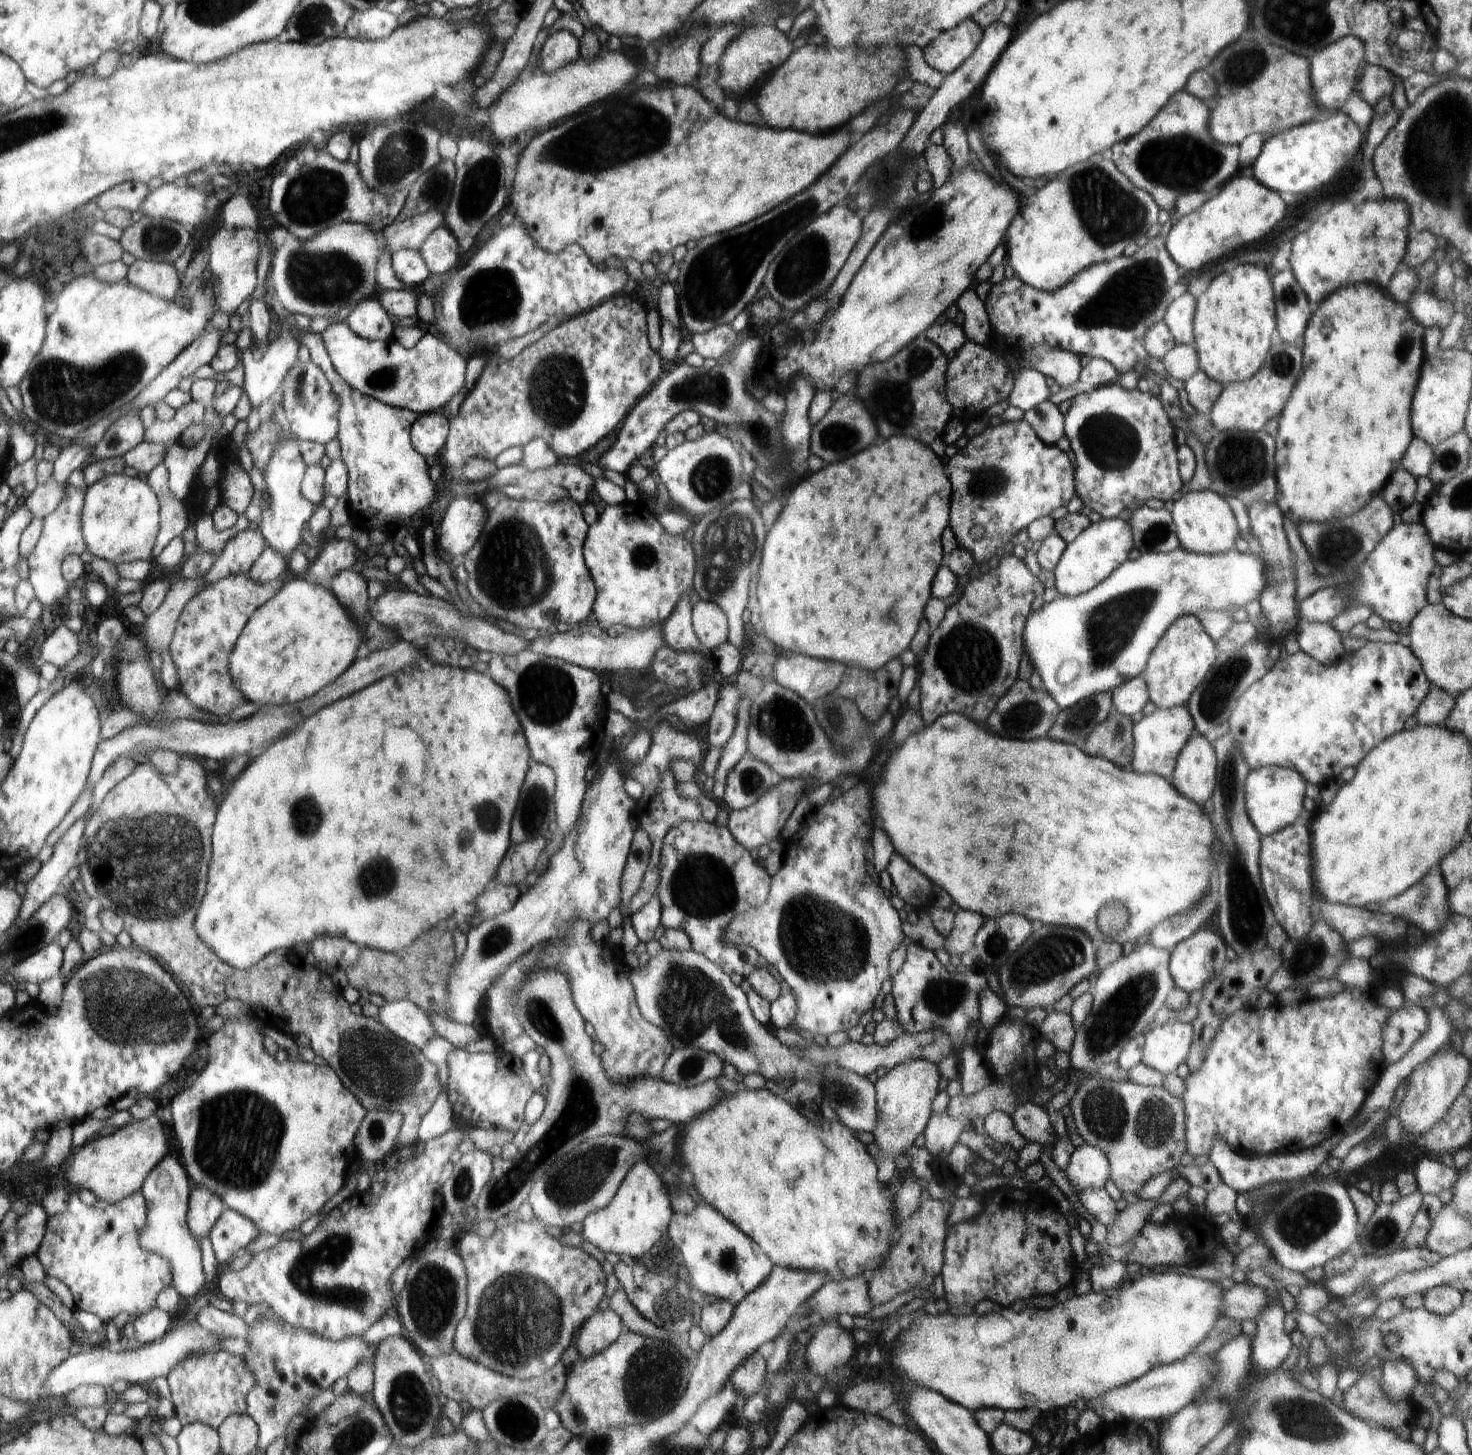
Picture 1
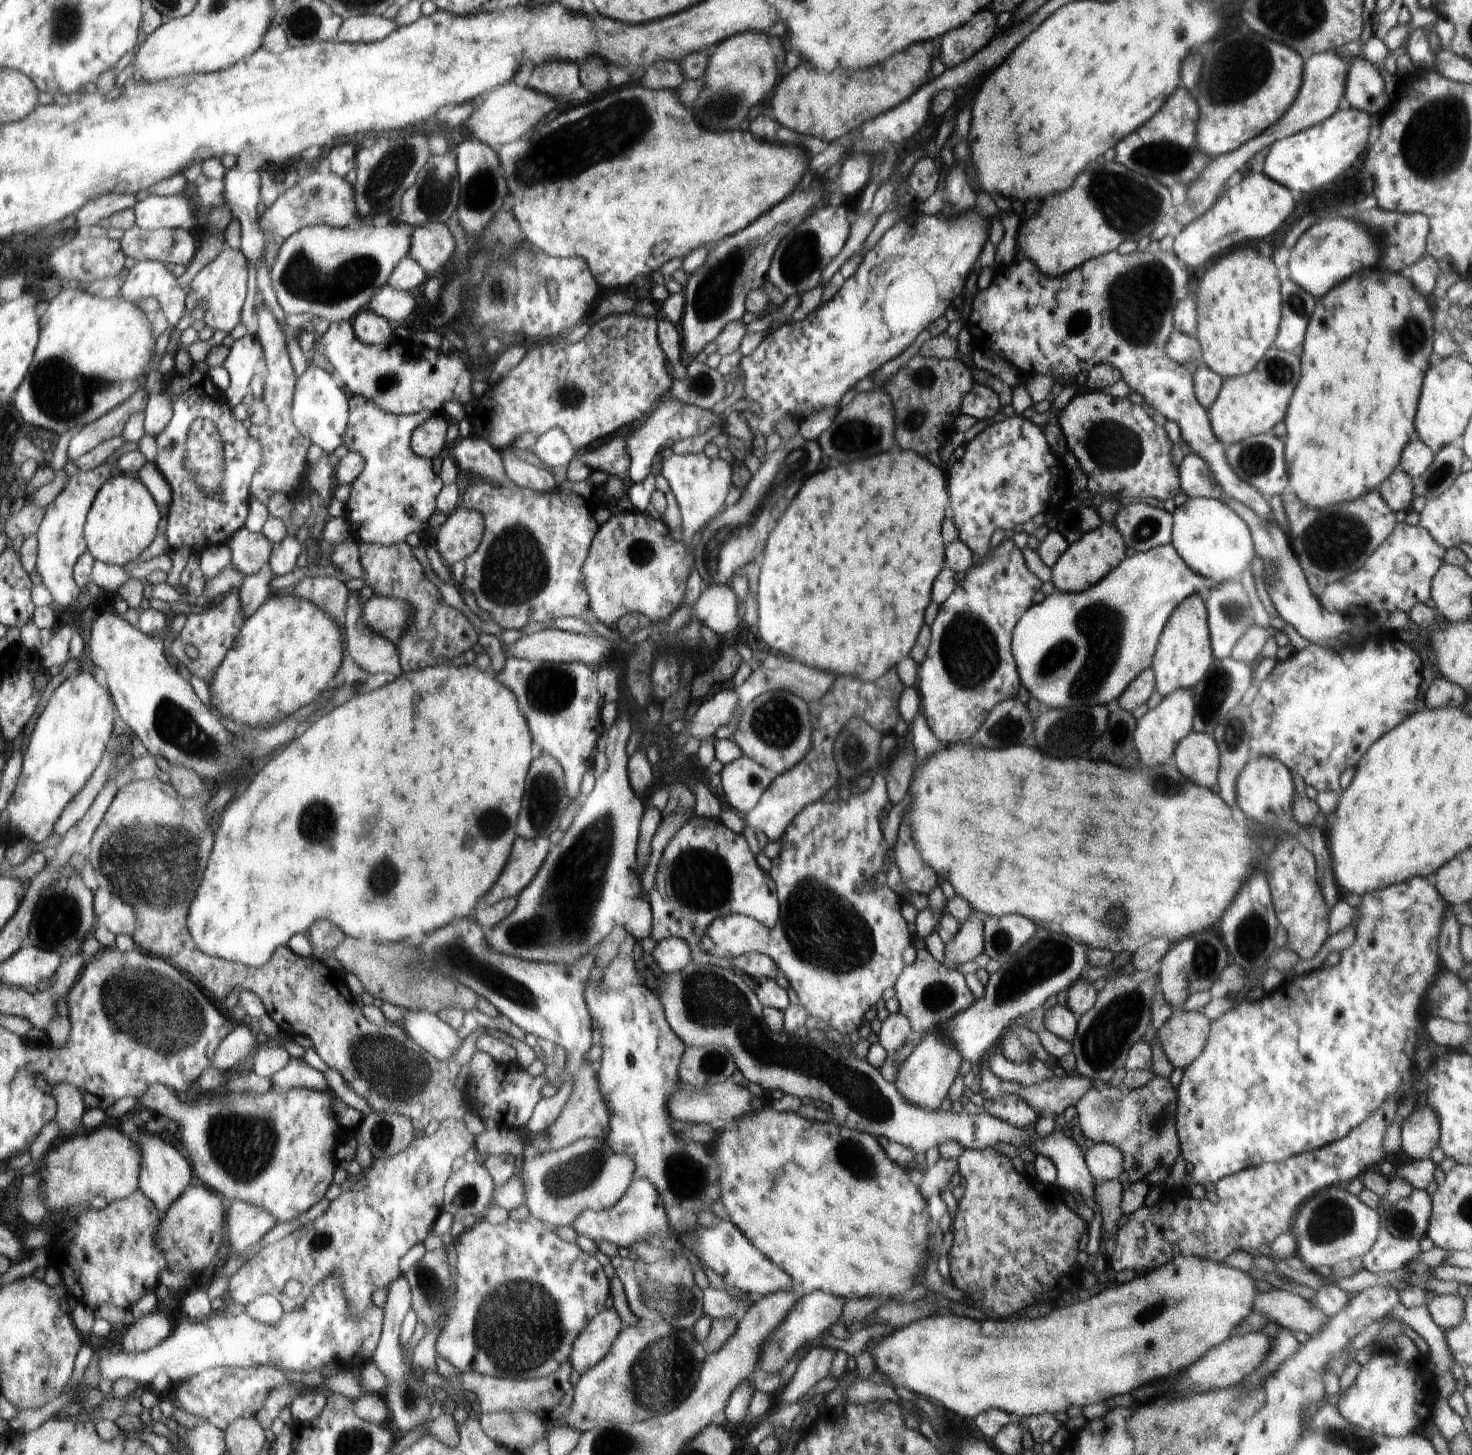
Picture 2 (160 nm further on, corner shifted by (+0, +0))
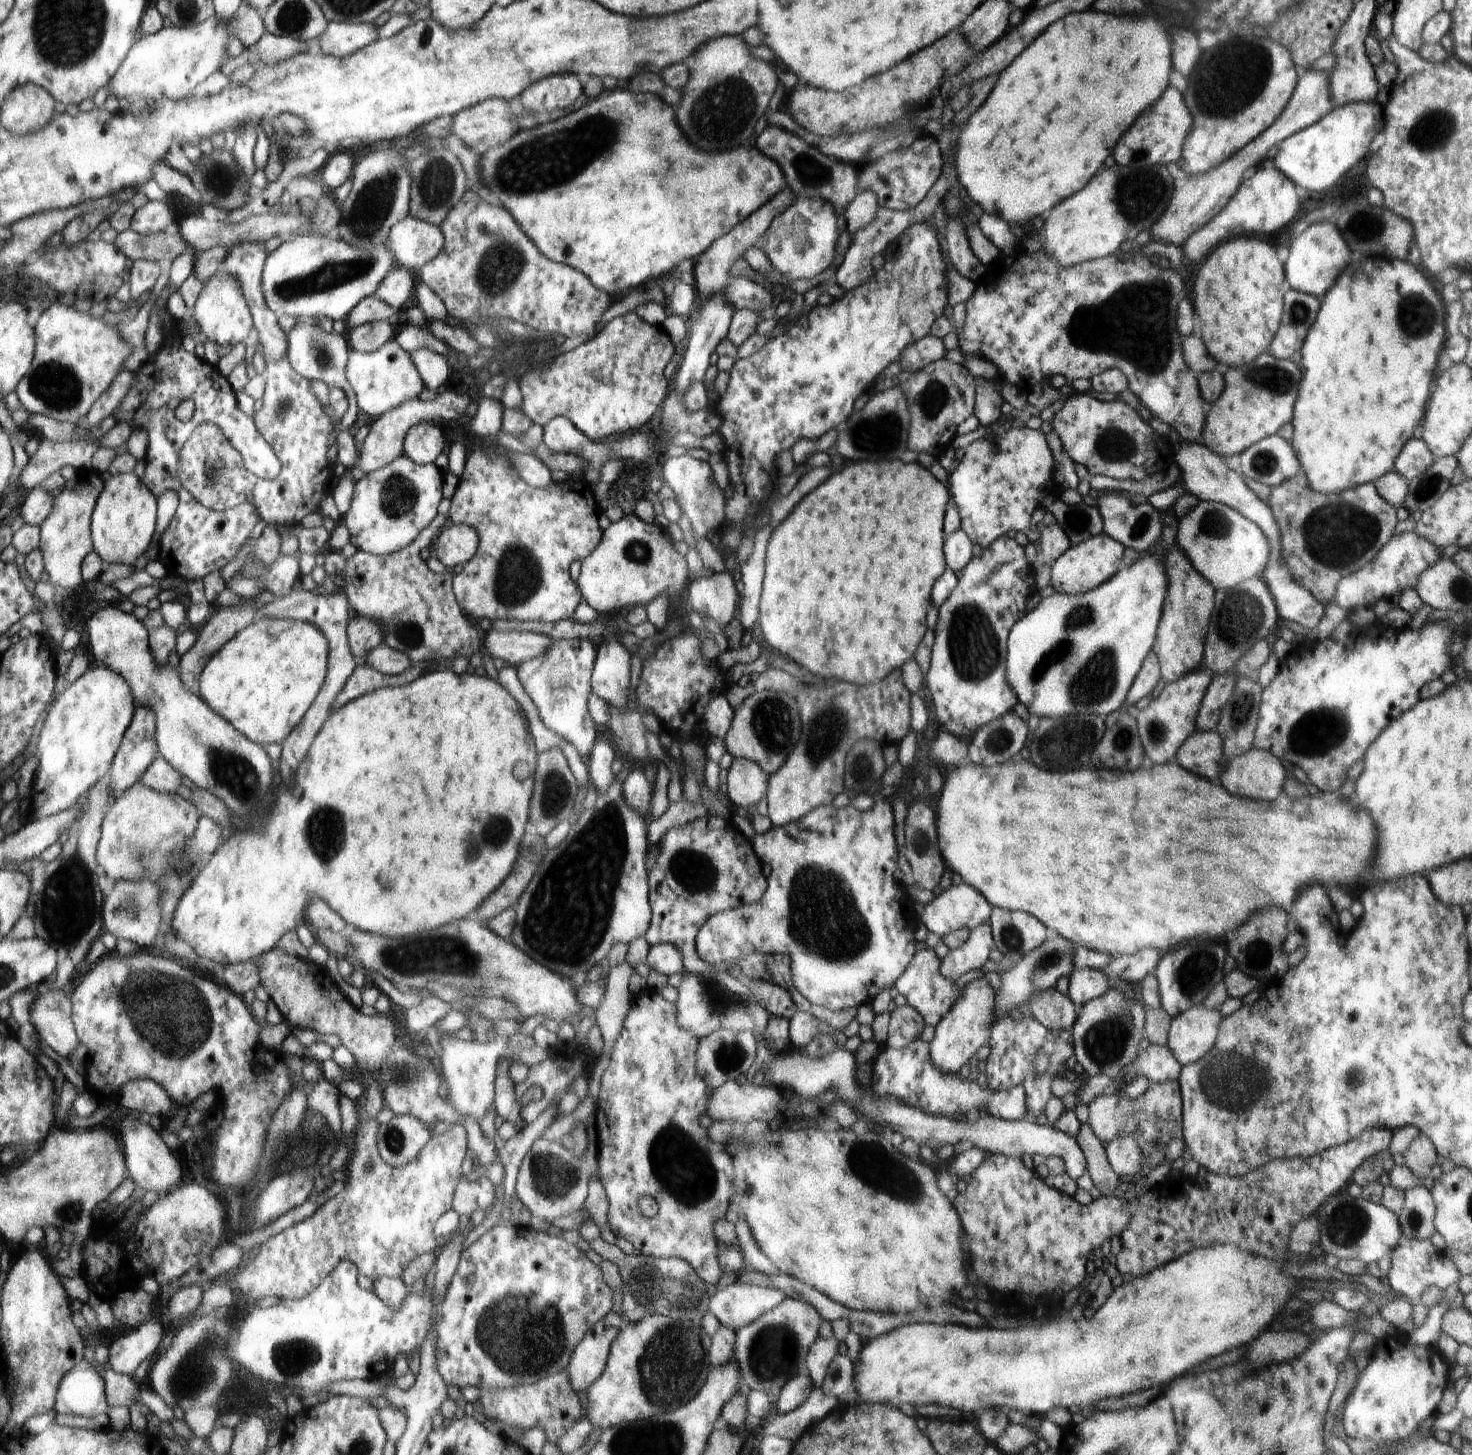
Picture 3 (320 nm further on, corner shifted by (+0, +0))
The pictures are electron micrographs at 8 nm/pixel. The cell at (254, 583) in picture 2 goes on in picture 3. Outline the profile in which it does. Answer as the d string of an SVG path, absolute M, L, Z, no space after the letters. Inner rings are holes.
M245 600L243 604L236 605L229 609L218 608L213 610L210 617L206 621L206 625L197 636L195 645L180 657L179 675L183 685L187 687L190 692L198 694L199 676L208 666L210 659L216 654L229 640L232 640L238 632L244 630L247 626L252 624L254 617L258 613L259 606L253 601Z

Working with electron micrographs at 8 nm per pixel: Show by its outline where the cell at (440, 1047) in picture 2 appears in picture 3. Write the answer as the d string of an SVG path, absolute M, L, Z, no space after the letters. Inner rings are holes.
M444 1032L439 1036L440 1066L442 1074L450 1090L450 1100L460 1110L462 1116L472 1118L476 1123L484 1119L484 1116L495 1109L495 1079L500 1058L509 1048L509 1037L499 1036L492 1041L480 1043L479 1041L468 1042L458 1038L455 1032Z

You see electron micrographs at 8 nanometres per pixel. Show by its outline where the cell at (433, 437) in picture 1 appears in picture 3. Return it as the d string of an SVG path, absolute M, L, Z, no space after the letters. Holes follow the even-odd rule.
M421 422L414 425L406 435L404 454L417 465L432 465L444 452L444 436L434 424Z

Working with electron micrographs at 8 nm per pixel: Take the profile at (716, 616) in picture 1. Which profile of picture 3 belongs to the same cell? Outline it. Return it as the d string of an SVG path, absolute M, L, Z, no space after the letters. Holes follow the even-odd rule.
M726 570L713 572L708 577L694 579L687 594L691 609L701 618L711 617L721 624L728 624L736 612L738 592L732 574Z

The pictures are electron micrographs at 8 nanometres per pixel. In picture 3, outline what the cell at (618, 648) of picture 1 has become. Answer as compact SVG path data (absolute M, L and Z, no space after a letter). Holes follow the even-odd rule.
M498 632L485 633L484 649L493 658L500 658L505 664L520 665L526 660L540 656L552 646L554 639L535 632Z

